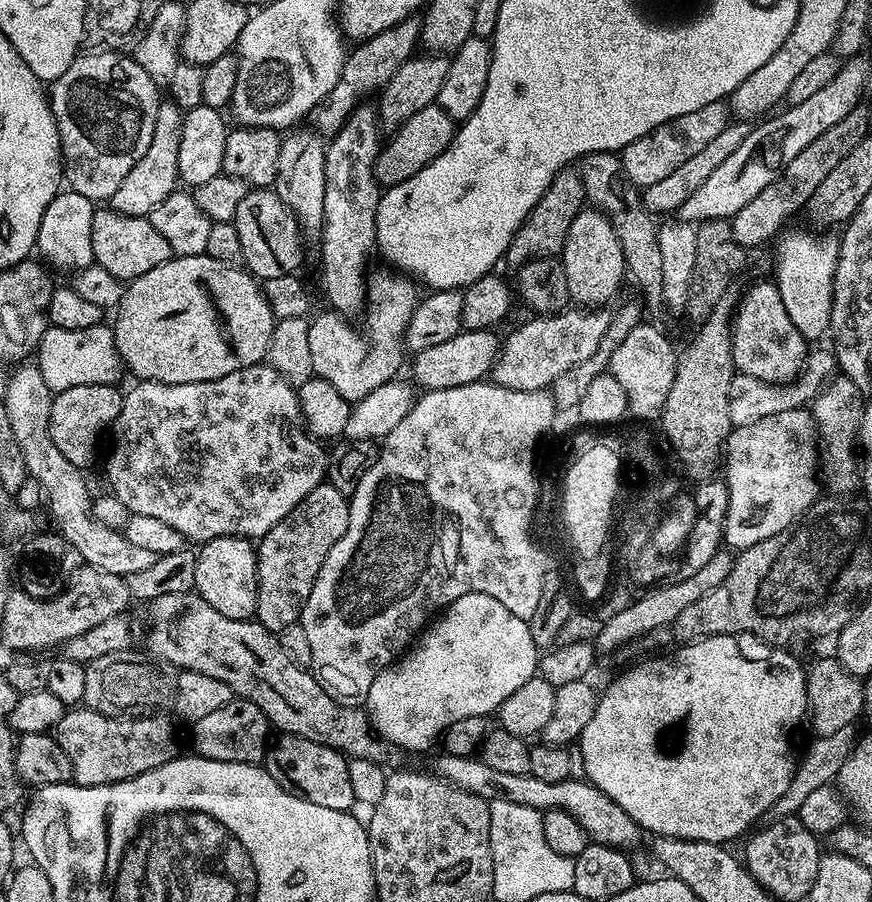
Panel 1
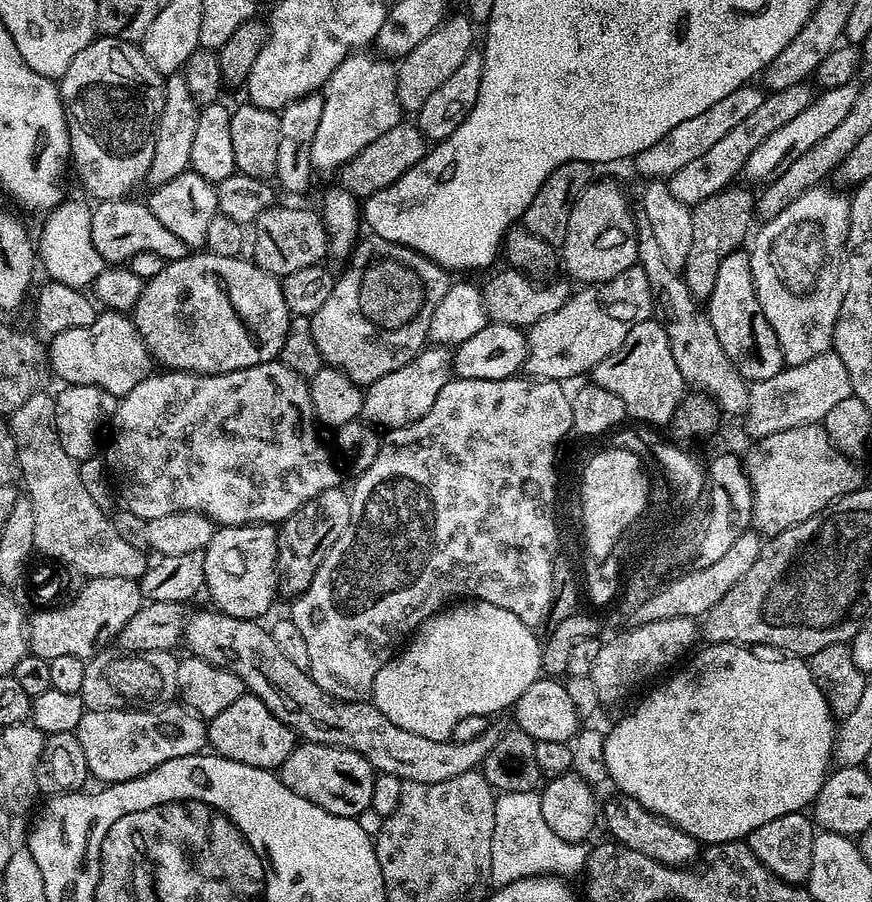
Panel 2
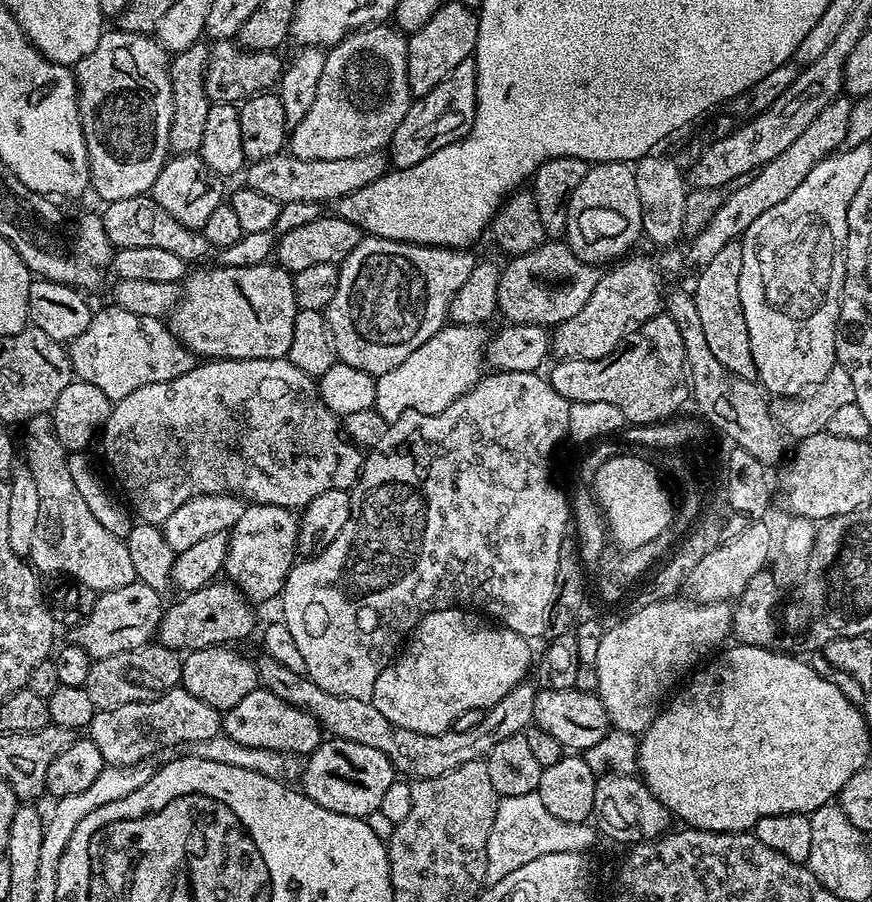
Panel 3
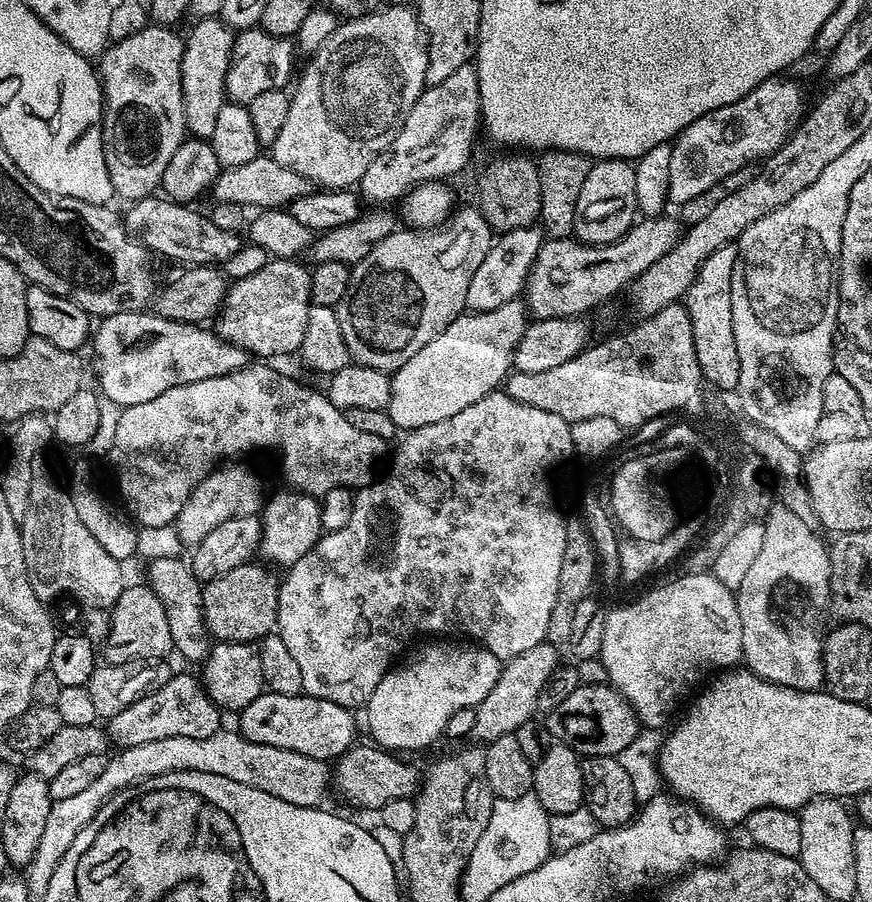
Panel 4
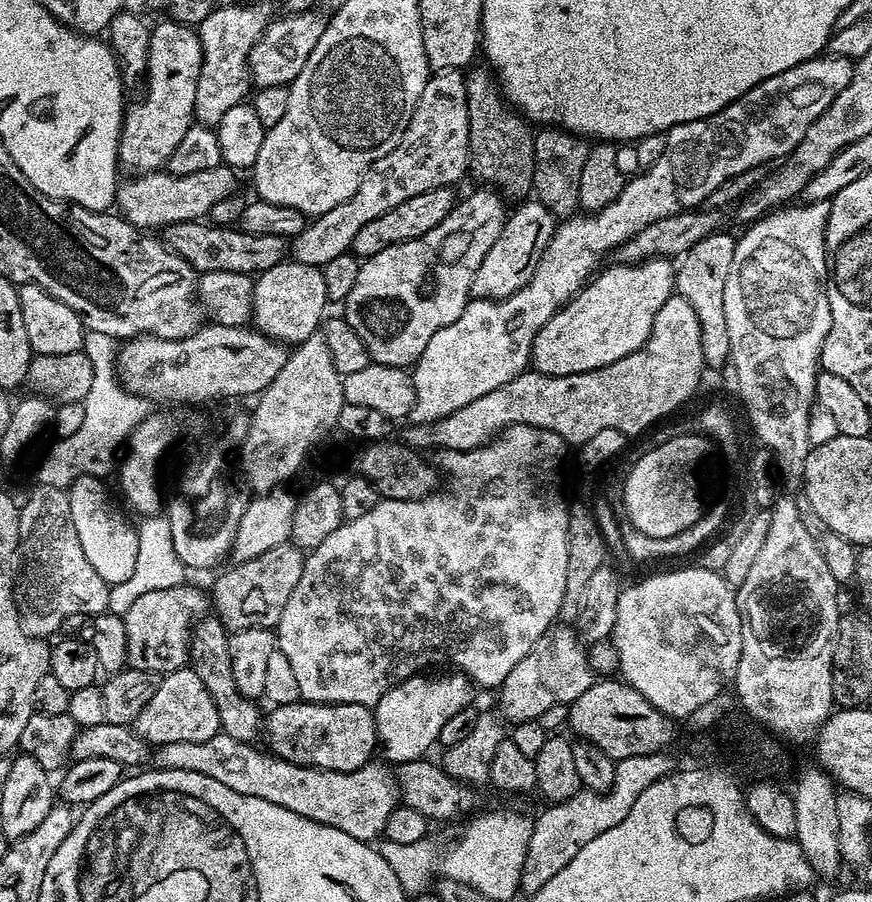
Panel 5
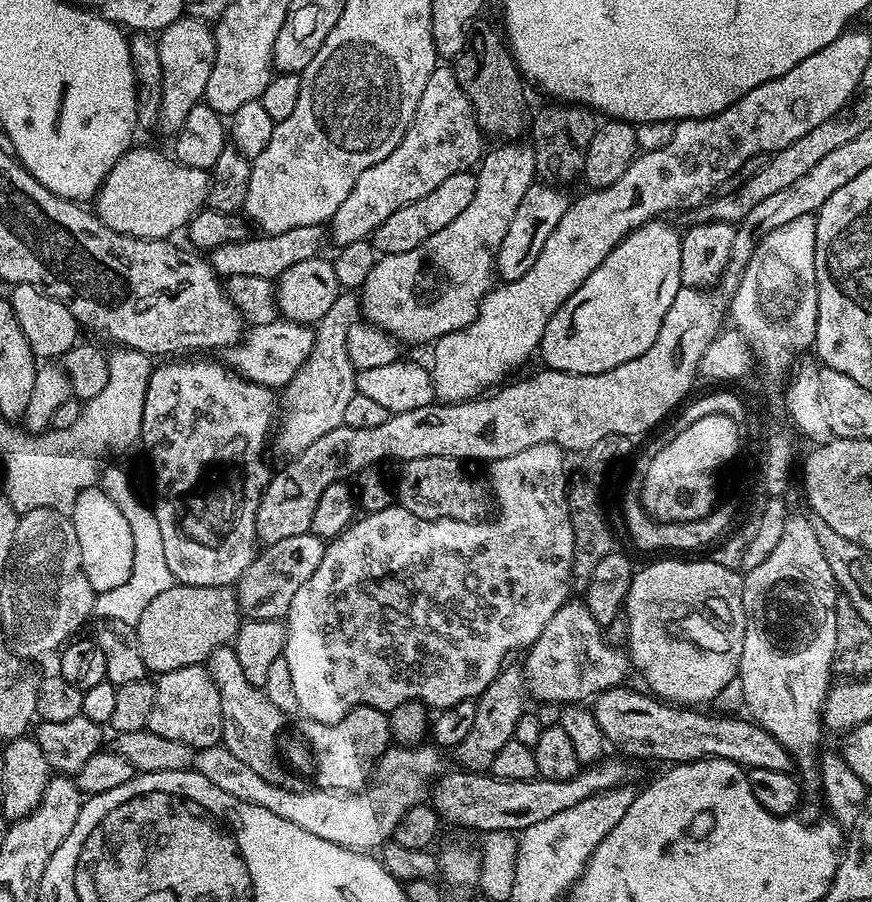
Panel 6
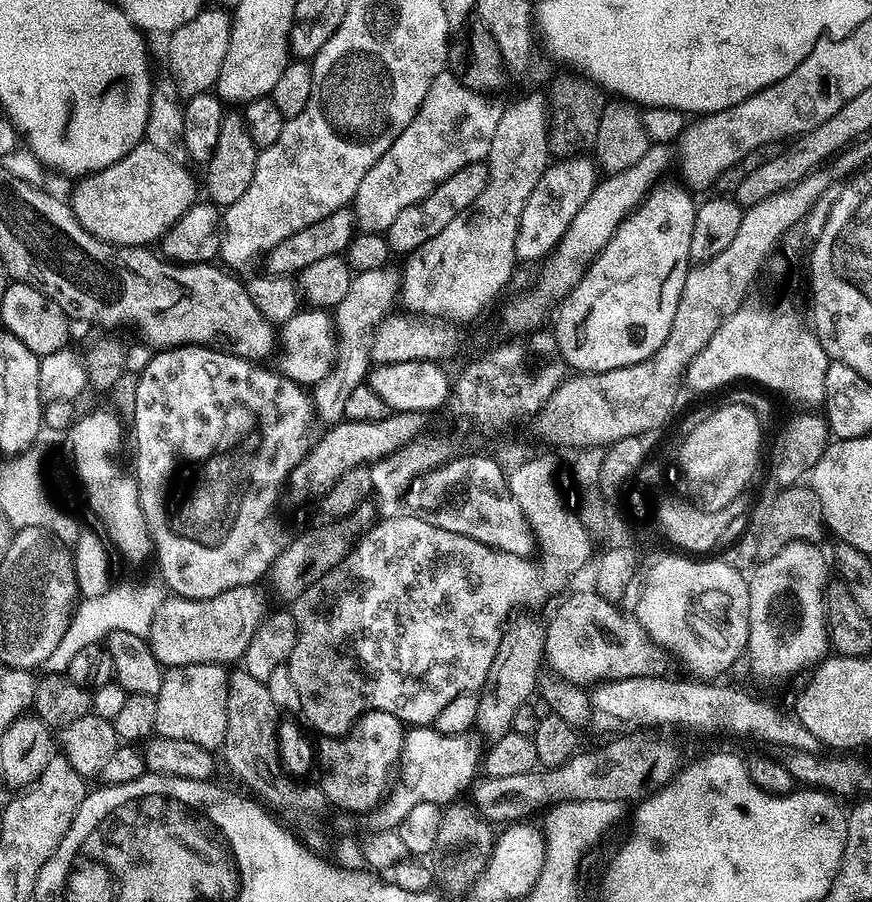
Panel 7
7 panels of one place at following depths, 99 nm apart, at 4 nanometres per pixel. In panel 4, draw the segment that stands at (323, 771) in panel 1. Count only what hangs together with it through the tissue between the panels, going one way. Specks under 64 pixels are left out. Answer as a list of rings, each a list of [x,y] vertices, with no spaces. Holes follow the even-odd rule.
[[[353,746],[342,755],[335,757],[334,765],[330,772],[330,784],[344,800],[357,804],[360,808],[378,810],[386,802],[394,798],[412,798],[418,791],[418,772],[408,764],[403,764],[396,756],[391,756],[391,751],[383,747],[359,748]]]

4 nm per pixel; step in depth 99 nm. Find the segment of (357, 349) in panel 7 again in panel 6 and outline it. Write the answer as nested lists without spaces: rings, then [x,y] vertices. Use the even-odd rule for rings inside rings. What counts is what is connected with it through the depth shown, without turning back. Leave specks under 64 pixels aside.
[[[344,290],[334,302],[334,306],[330,306],[330,310],[326,310],[326,314],[314,326],[316,338],[312,352],[280,396],[285,416],[281,424],[279,421],[274,444],[286,454],[285,457],[300,456],[323,435],[343,424],[347,404],[357,391],[357,372],[346,352],[346,330],[350,330],[350,326],[357,323],[360,315],[360,296],[355,291]]]

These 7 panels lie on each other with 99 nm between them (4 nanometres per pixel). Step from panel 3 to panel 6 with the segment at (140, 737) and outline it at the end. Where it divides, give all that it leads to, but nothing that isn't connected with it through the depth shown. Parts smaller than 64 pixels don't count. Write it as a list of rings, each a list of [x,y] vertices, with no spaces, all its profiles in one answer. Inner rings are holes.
[[[204,664],[161,672],[155,686],[154,706],[148,719],[148,729],[154,734],[162,734],[162,738],[171,738],[174,742],[186,742],[193,750],[223,741],[222,698],[218,698],[218,686],[214,686],[214,678]]]

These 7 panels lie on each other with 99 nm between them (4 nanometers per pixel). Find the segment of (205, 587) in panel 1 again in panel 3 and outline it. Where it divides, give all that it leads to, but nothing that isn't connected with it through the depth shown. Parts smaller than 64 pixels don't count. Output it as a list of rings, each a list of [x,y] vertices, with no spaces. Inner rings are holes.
[[[248,504],[242,518],[232,528],[224,559],[223,575],[249,602],[275,601],[284,591],[284,583],[292,565],[297,563],[298,526],[297,513],[290,508],[269,504]]]

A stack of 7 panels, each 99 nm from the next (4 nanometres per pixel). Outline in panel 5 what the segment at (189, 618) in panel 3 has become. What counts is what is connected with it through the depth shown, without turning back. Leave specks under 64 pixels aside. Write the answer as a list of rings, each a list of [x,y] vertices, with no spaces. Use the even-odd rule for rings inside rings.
[[[285,542],[266,550],[266,554],[258,554],[258,558],[250,558],[241,564],[233,563],[229,572],[224,572],[212,584],[210,591],[210,604],[220,615],[222,623],[228,627],[229,633],[241,632],[247,628],[275,629],[282,618],[282,610],[286,610],[286,602],[290,600],[290,594],[294,592],[294,586],[298,584],[298,578],[302,576],[304,569],[305,553],[291,542]]]

